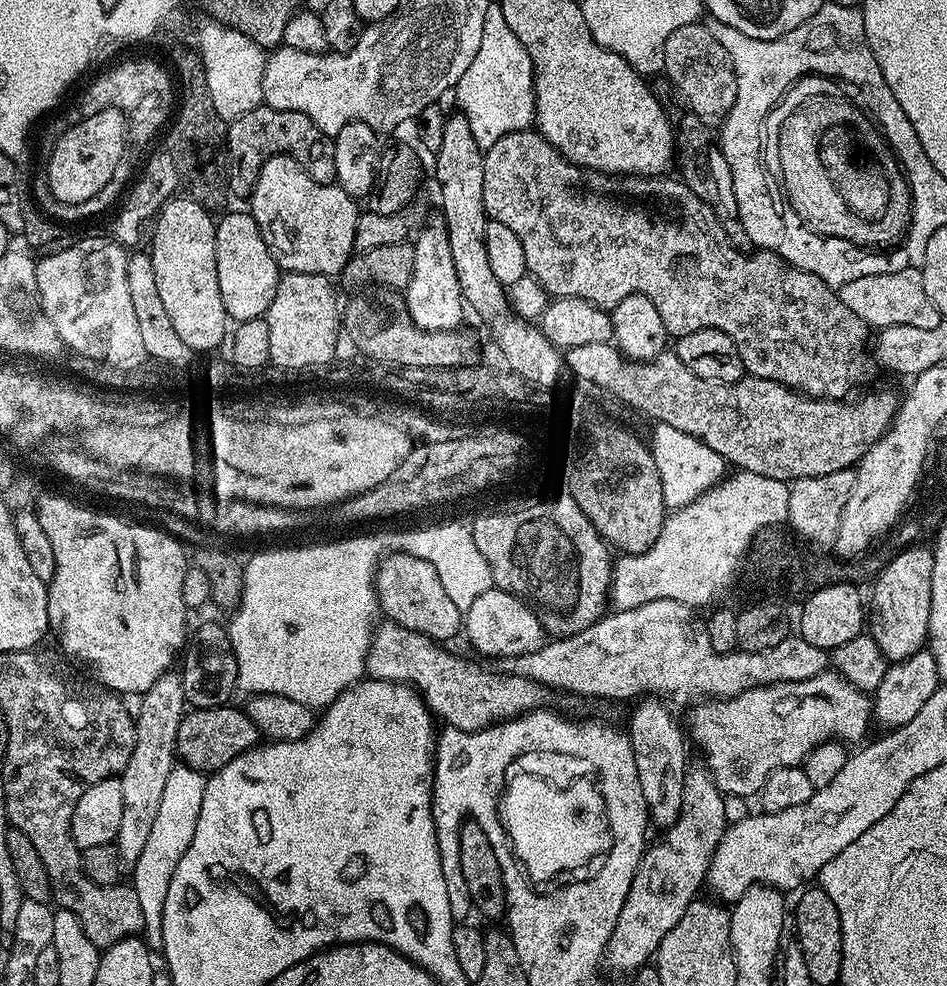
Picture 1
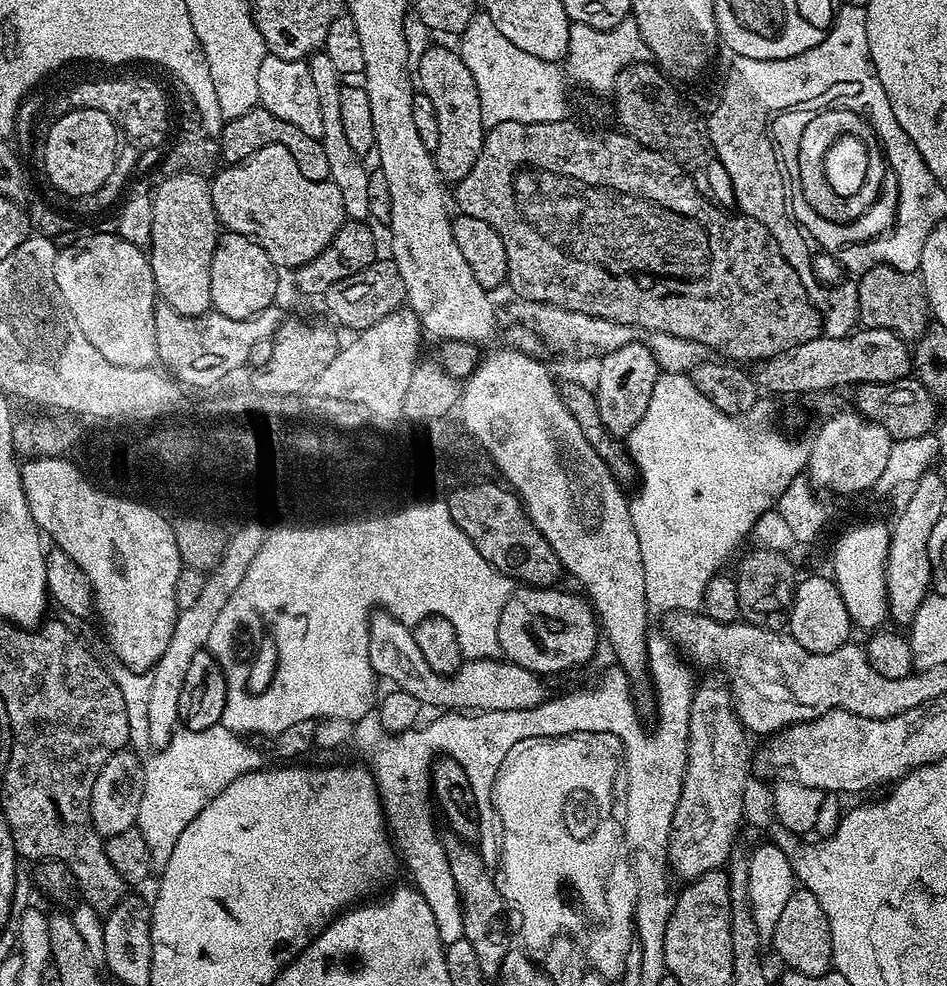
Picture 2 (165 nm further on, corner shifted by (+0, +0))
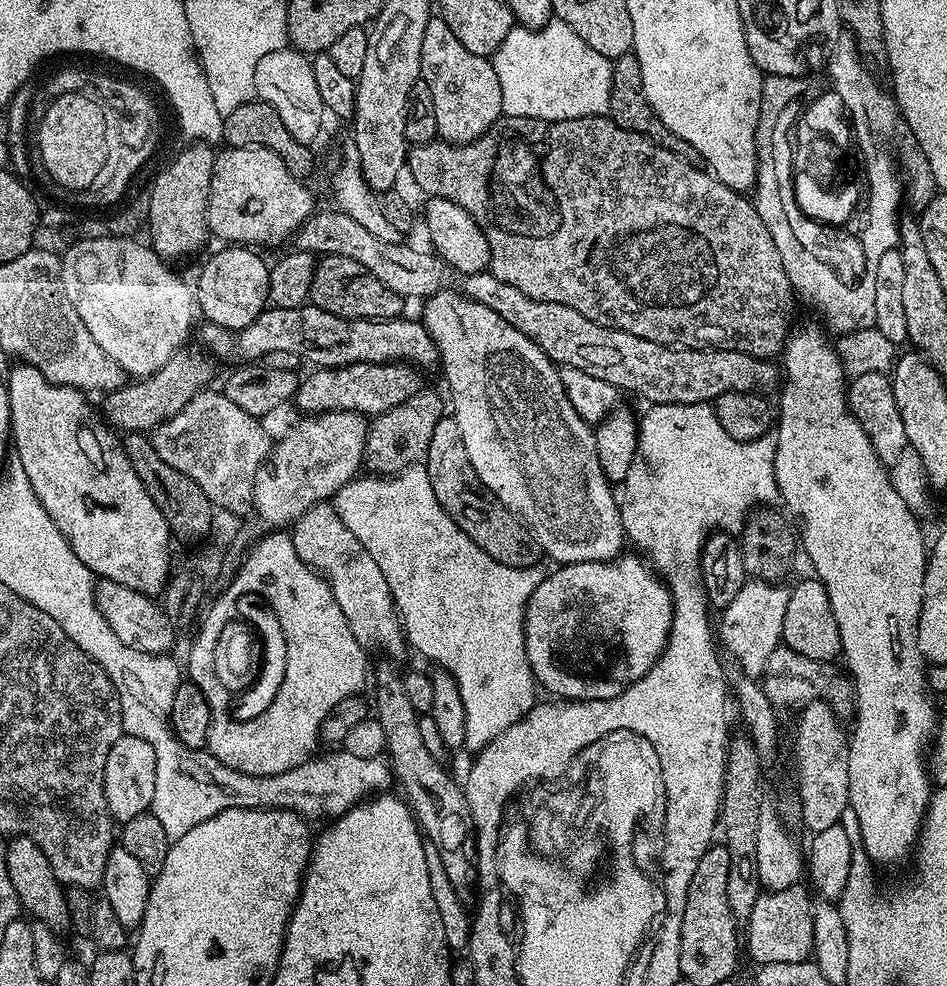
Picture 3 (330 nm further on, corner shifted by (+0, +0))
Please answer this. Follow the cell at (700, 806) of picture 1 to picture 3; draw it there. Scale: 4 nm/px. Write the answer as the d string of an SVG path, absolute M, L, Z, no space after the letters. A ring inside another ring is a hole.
M749 579L742 590L738 590L734 602L719 613L719 643L723 651L728 651L728 656L739 661L742 670L748 673L763 673L769 654L781 647L782 618L786 618L786 602L790 602L790 591L784 587L780 582Z

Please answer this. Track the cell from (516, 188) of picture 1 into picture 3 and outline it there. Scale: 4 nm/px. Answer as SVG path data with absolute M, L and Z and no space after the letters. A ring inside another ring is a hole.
M607 115L587 116L586 118L574 118L573 120L535 120L534 118L522 118L521 116L504 116L496 121L494 126L486 130L486 134L479 136L474 142L469 144L447 144L439 138L430 141L428 144L414 144L408 149L408 162L406 165L407 175L412 175L412 180L425 192L425 197L450 198L450 202L458 202L478 226L482 226L482 234L486 234L486 242L490 242L490 271L502 282L514 286L514 290L522 290L535 300L542 302L558 302L562 306L570 306L570 310L578 310L586 318L590 318L596 324L601 324L607 328L617 328L626 334L638 334L638 338L646 338L650 342L659 344L671 344L682 348L725 348L726 350L738 350L742 354L759 356L761 358L776 358L784 351L784 345L788 343L792 324L792 296L794 289L786 270L782 266L782 254L778 254L778 246L774 246L774 238L770 238L770 230L766 230L766 222L758 214L755 203L745 193L735 192L730 186L726 186L717 180L711 172L703 167L691 164L678 154L674 154L670 149L663 148L660 144L655 144L652 140L647 140L645 136L640 136L637 132L622 130L614 121L608 119Z

